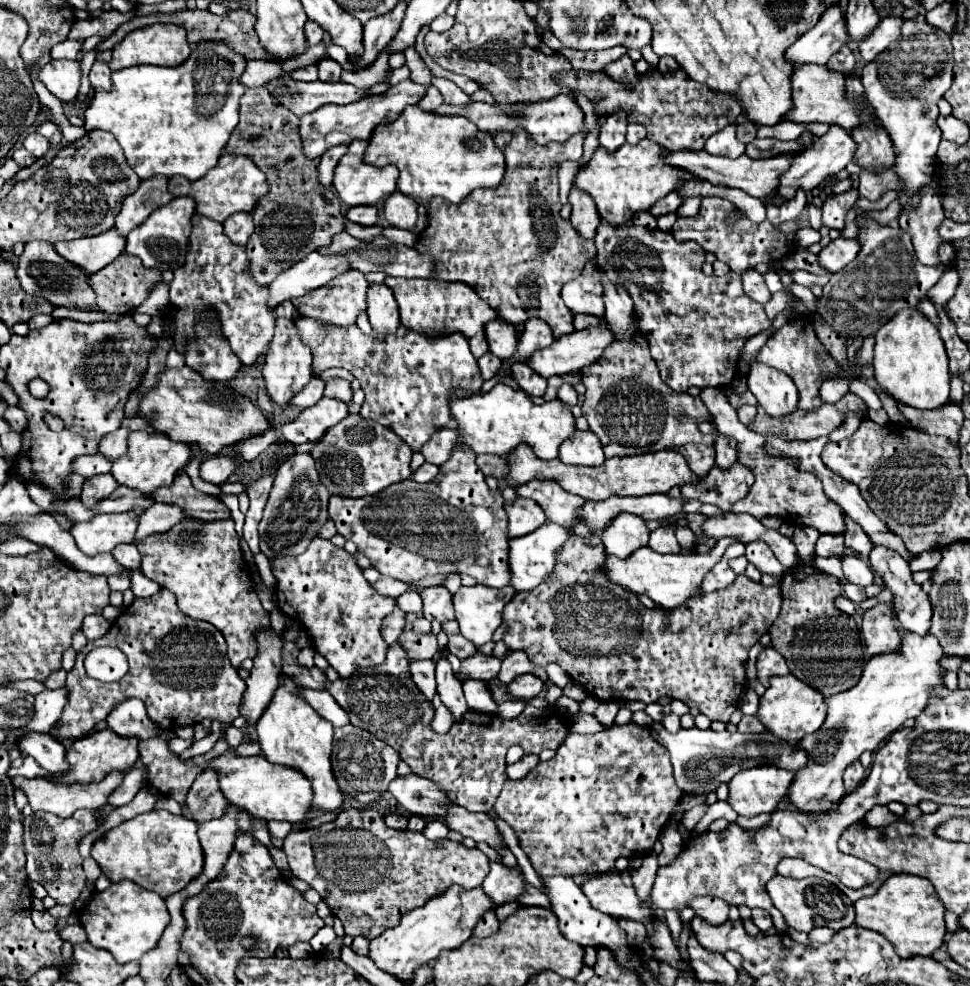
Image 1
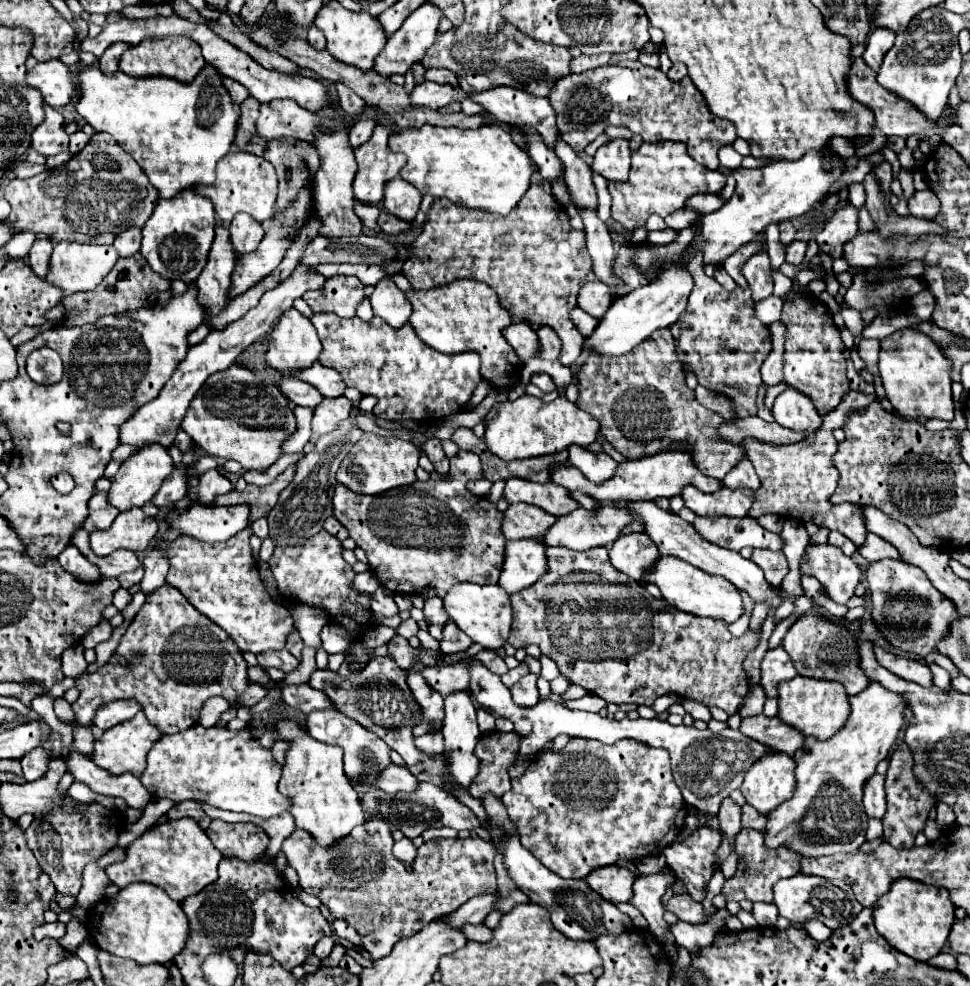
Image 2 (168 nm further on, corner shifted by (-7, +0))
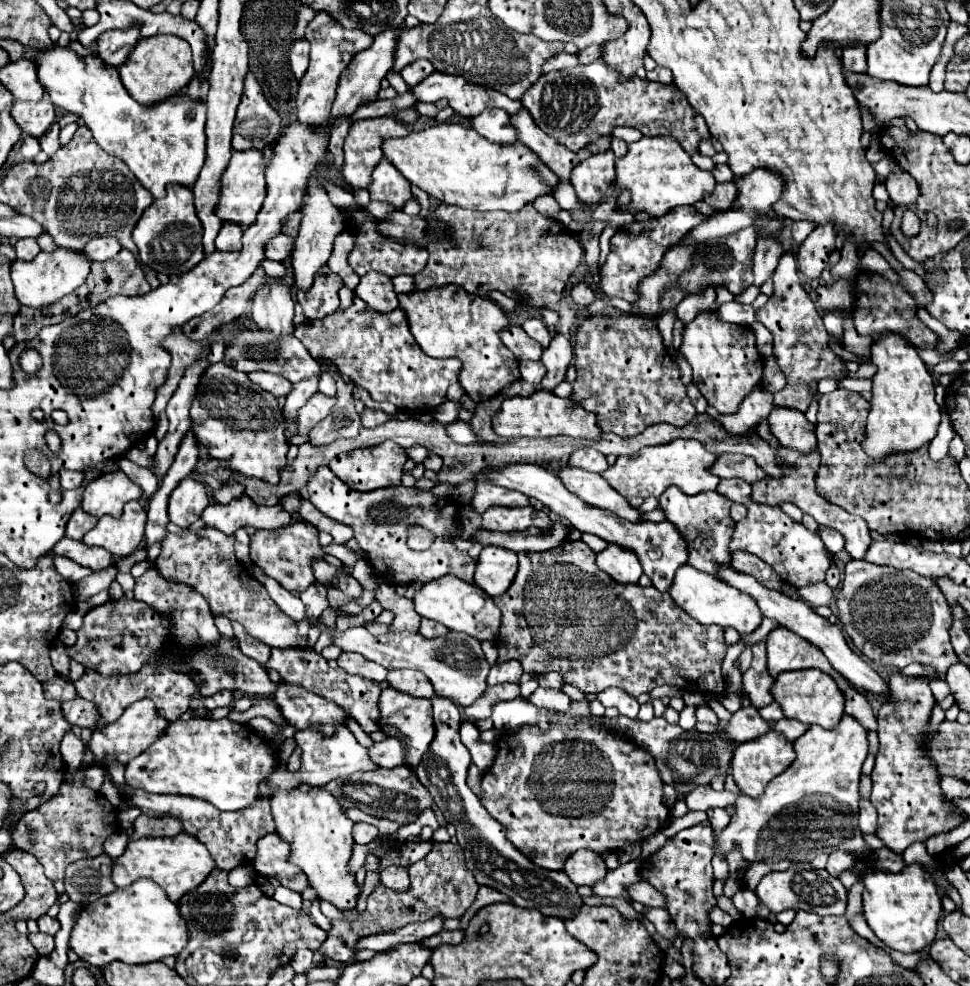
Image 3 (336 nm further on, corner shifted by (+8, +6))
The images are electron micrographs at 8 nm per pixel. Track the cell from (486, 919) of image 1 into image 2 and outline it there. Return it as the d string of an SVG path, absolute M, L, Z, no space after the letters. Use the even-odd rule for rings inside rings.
M484 923L480 925L464 925L464 935L470 939L470 941L478 941L478 943L488 943L492 941L492 935L494 931L490 927L486 927Z

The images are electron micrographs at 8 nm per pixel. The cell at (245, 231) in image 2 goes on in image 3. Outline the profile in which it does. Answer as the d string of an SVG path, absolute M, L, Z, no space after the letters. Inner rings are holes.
M223 223L221 231L215 239L215 247L217 247L217 251L239 251L241 237L243 237L243 229L237 227L237 223Z

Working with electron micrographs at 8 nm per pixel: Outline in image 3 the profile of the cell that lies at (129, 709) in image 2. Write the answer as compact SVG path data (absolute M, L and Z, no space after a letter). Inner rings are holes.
M81 697L69 703L61 703L61 713L71 725L77 725L77 727L93 729L97 723L97 707L93 707L93 703Z

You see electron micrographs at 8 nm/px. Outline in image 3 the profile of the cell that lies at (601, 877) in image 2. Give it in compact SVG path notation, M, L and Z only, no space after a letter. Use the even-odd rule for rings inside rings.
M579 849L565 861L563 871L577 885L593 885L605 877L605 861L591 849Z

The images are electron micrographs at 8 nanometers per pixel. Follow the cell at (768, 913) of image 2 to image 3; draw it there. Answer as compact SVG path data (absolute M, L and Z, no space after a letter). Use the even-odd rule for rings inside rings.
M739 889L733 897L731 897L733 905L737 907L739 913L743 913L745 917L755 917L755 911L757 911L757 905L759 905L759 899L753 891L749 889Z

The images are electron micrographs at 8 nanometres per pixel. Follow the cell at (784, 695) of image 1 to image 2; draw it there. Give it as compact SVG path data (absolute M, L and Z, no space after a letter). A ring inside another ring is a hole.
M796 675L790 681L778 685L778 719L800 731L804 737L828 739L832 737L848 717L848 695L840 683L818 681Z

